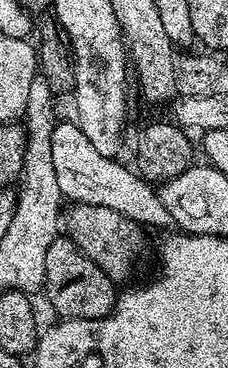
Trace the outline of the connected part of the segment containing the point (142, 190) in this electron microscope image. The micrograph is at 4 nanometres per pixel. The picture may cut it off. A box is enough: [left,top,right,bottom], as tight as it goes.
[51,123,170,228]

